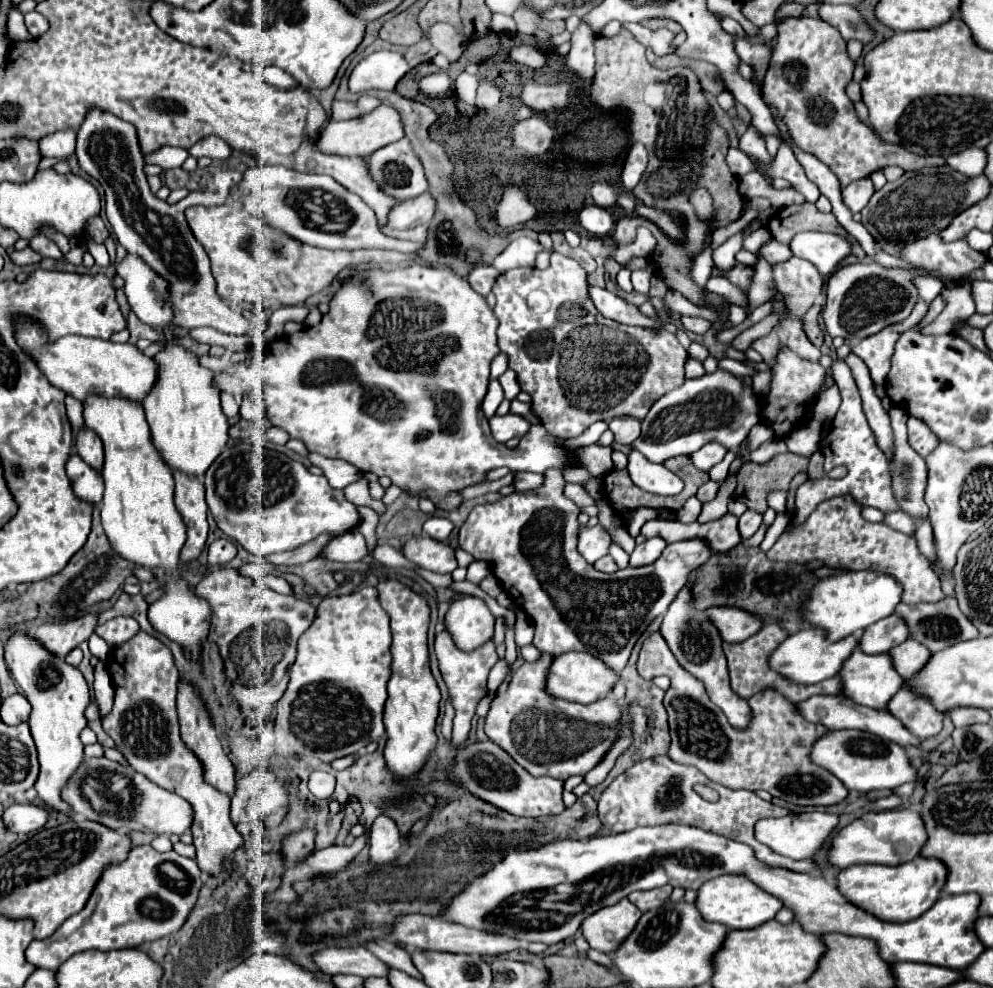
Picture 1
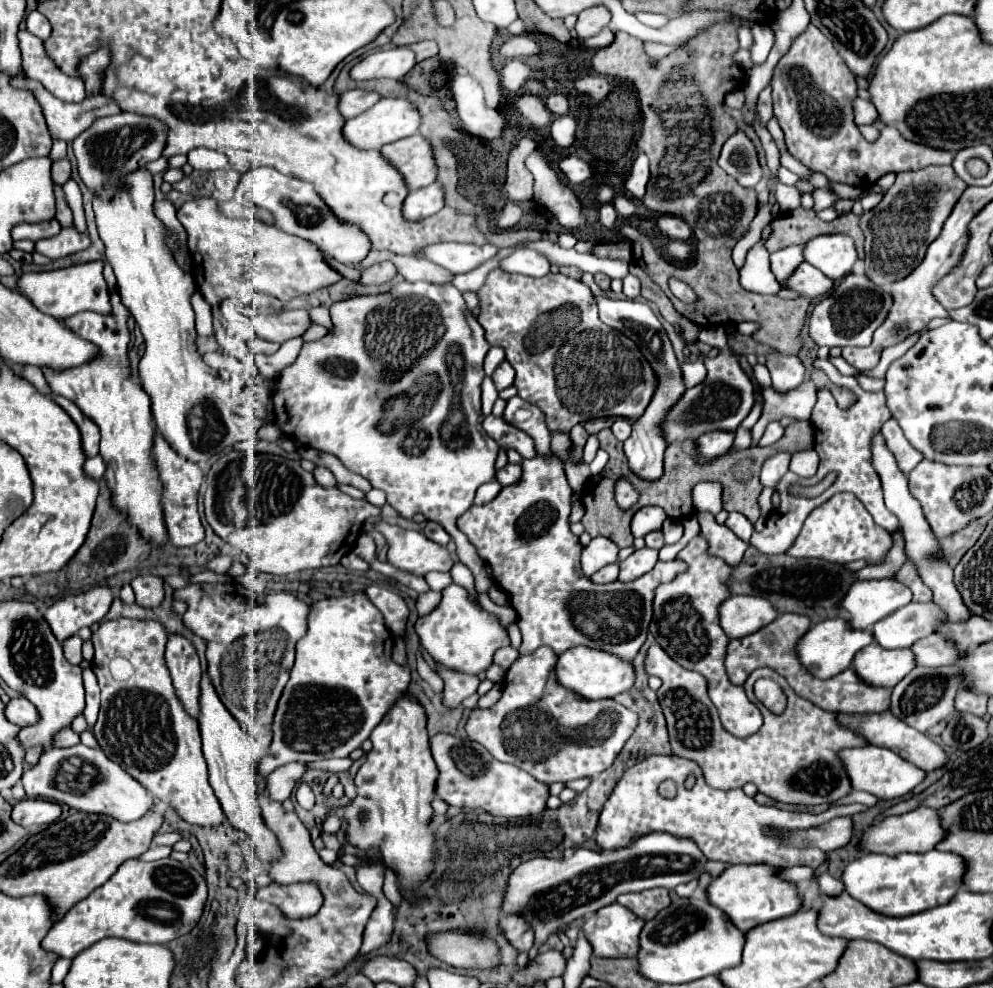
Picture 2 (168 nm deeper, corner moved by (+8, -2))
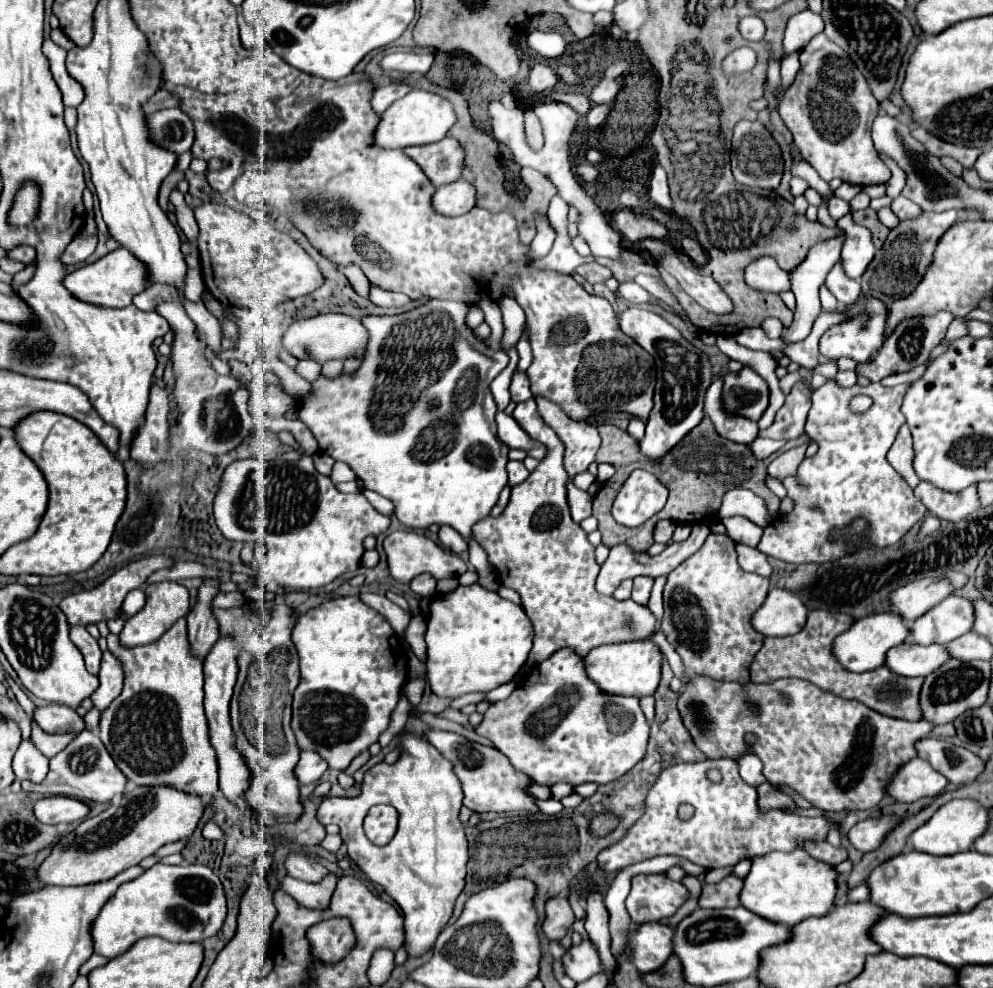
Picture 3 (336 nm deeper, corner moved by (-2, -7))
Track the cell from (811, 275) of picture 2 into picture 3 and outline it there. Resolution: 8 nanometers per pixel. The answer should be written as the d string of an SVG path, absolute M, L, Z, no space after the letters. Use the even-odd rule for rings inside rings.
M836 263L828 273L825 285L829 287L829 291L837 297L841 305L851 305L861 297L859 281L847 277L841 263Z

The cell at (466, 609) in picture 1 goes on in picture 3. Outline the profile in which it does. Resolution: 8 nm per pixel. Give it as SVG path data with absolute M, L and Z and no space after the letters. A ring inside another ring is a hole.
M479 583L469 587L457 587L451 593L437 595L429 607L429 625L425 633L427 643L427 681L431 691L439 697L455 699L465 693L489 693L491 689L509 683L533 647L533 625L525 615L523 607L501 599L495 591L481 587Z

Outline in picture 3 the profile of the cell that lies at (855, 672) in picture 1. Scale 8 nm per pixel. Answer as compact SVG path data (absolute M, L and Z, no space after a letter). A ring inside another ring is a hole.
M901 643L887 653L885 665L891 667L897 675L915 677L915 675L929 675L939 669L949 659L949 653L943 645L917 645L917 643Z

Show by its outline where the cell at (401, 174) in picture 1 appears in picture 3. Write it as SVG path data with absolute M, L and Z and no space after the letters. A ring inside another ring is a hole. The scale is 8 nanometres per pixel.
M453 137L441 139L439 143L427 147L407 147L403 151L423 169L423 173L427 173L435 187L461 179L461 171L465 167L465 151Z

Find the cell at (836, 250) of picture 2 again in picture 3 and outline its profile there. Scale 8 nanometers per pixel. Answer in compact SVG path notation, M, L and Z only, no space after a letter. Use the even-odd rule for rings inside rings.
M850 213L838 219L837 224L841 224L846 237L843 253L841 253L843 267L847 275L851 275L853 279L859 279L875 255L871 231L863 225L857 225Z

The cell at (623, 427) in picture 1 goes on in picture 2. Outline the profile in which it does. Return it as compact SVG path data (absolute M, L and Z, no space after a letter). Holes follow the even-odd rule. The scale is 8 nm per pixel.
M617 418L611 426L611 432L613 436L619 440L619 442L625 442L629 436L631 436L631 420L627 418Z

